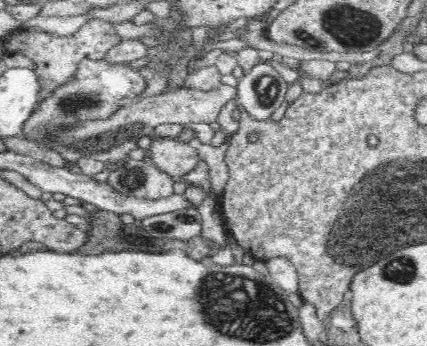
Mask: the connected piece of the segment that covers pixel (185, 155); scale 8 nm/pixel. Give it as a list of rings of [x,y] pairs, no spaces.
[[[152,138],[150,144],[151,160],[163,172],[173,176],[185,177],[197,164],[198,154],[193,147],[176,138]]]

